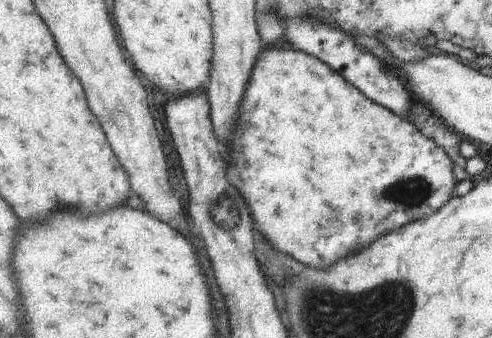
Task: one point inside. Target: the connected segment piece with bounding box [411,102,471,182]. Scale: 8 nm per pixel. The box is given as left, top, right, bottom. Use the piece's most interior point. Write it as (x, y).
(429, 125)

